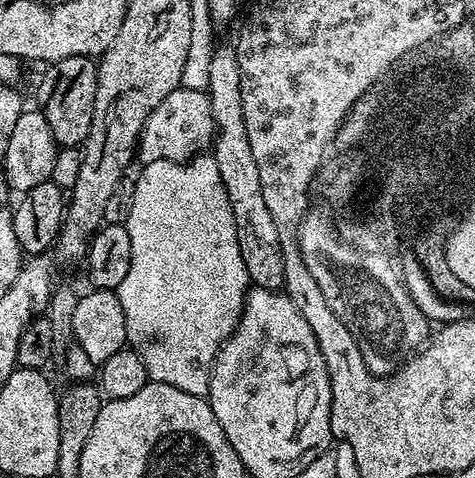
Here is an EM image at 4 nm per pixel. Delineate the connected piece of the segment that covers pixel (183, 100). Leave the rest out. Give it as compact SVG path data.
M178 87L145 120L138 140L137 161L141 165L166 160L185 163L205 153L217 137L217 117L203 89Z

